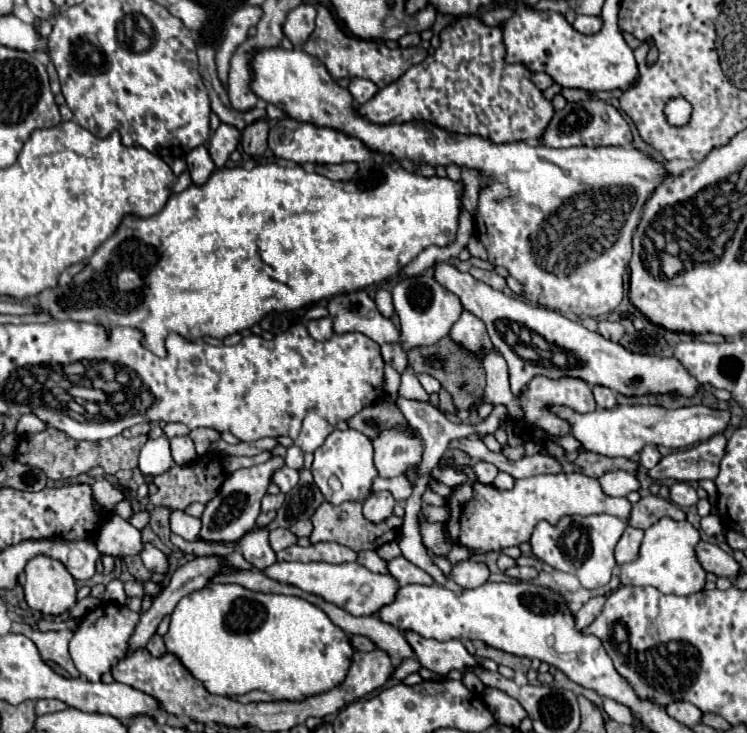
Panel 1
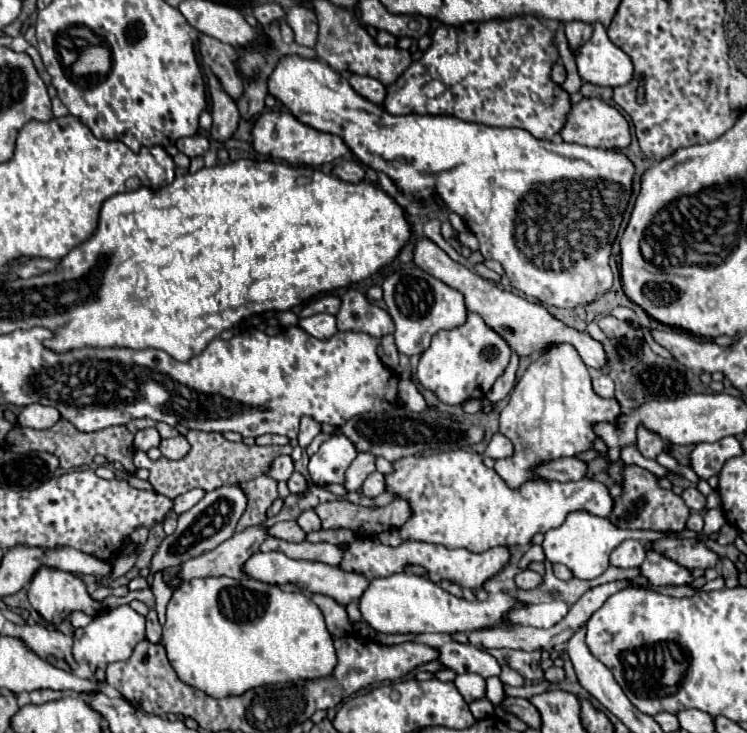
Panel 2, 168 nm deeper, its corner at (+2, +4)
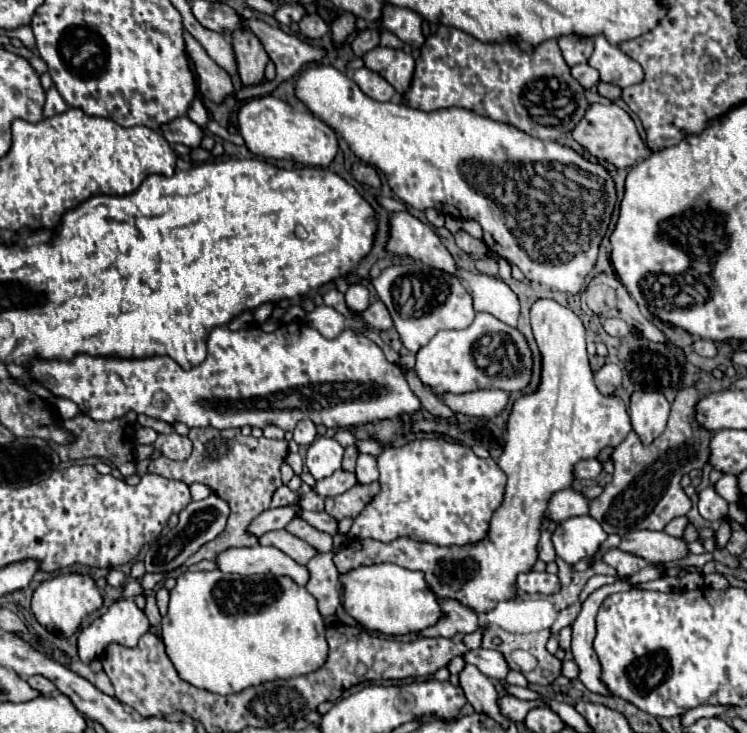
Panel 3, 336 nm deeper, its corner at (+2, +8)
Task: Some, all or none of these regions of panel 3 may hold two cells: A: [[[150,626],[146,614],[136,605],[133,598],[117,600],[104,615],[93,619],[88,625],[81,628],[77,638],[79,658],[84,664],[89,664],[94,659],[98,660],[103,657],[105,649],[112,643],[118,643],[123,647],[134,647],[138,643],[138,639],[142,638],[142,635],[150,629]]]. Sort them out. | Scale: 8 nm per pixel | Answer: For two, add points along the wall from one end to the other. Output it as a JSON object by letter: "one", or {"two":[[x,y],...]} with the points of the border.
{"A":"one"}

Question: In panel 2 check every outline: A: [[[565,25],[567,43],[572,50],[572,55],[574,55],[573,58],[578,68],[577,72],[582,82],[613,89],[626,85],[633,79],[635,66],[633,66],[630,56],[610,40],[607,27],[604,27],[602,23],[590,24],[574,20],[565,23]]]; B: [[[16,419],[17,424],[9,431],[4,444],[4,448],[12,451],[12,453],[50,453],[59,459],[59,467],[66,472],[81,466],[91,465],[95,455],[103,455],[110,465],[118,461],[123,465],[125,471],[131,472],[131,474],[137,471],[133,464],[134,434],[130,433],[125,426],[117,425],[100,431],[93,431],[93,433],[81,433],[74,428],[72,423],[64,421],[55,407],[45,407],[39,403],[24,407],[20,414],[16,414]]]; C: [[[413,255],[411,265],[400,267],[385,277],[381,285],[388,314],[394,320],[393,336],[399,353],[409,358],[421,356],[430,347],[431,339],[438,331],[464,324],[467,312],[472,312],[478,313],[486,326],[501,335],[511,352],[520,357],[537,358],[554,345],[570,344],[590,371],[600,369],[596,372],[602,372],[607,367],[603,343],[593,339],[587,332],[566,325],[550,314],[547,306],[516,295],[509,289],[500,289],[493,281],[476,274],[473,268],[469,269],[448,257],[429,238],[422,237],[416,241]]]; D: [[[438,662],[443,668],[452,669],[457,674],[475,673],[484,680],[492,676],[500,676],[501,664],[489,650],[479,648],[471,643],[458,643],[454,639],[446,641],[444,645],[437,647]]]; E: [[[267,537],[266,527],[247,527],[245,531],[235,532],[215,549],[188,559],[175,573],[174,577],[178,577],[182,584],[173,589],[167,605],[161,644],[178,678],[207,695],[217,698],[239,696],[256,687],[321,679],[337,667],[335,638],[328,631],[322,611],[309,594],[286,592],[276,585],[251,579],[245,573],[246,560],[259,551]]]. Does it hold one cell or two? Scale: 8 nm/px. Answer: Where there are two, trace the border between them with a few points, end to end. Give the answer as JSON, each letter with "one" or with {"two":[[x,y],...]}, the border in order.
{"A":{"two":[[593,24],[589,39],[572,50]]},"B":{"two":[[61,418],[44,429],[30,428],[17,424]]},"C":{"two":[[411,264],[419,266],[429,274],[455,288],[463,297],[467,311]]},"D":"one","E":{"two":[[249,578],[231,578],[224,575],[205,576],[191,578],[182,583]]}}

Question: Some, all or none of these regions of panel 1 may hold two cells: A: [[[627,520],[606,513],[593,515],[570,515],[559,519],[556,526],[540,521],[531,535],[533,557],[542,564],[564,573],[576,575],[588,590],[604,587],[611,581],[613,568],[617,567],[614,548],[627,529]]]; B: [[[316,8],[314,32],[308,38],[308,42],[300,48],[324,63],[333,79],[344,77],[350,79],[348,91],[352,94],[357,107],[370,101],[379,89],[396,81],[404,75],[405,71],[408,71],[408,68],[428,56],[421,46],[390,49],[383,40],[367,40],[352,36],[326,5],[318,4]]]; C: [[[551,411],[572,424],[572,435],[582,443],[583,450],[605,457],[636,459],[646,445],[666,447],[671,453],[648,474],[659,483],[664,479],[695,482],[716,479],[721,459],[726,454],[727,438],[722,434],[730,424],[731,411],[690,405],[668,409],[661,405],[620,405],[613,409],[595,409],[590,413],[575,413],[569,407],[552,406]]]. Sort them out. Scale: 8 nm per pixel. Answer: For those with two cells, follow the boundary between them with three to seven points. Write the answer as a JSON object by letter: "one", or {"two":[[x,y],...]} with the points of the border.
{"A":"one","B":{"two":[[350,80],[354,77],[369,78],[379,88]]},"C":{"two":[[721,434],[714,434],[683,449],[673,449],[671,451]]}}

